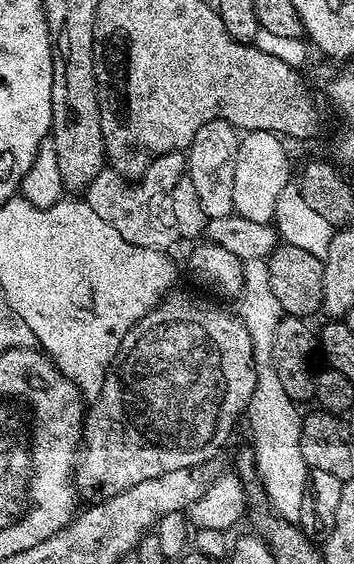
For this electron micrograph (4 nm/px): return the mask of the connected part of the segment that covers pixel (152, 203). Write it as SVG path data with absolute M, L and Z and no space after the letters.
M172 150L154 158L136 184L129 180L123 181L121 175L112 168L102 170L98 178L91 180L83 198L92 210L101 210L103 220L107 220L107 224L129 236L132 235L131 232L136 228L137 222L146 222L147 225L153 226L161 217L163 219L166 217L171 188L175 188L175 184L179 184L179 180L186 177L186 174L186 155L180 150Z

